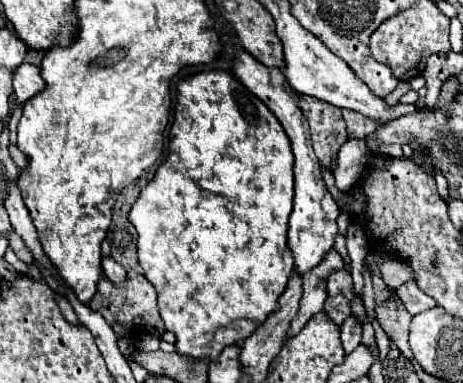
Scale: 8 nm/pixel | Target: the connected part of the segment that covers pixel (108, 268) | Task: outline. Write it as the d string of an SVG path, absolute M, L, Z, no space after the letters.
M103 256L101 268L103 268L103 274L105 274L111 282L115 282L115 284L123 282L123 278L127 276L127 274L125 274L125 268L123 268L121 264L117 264L111 256Z

